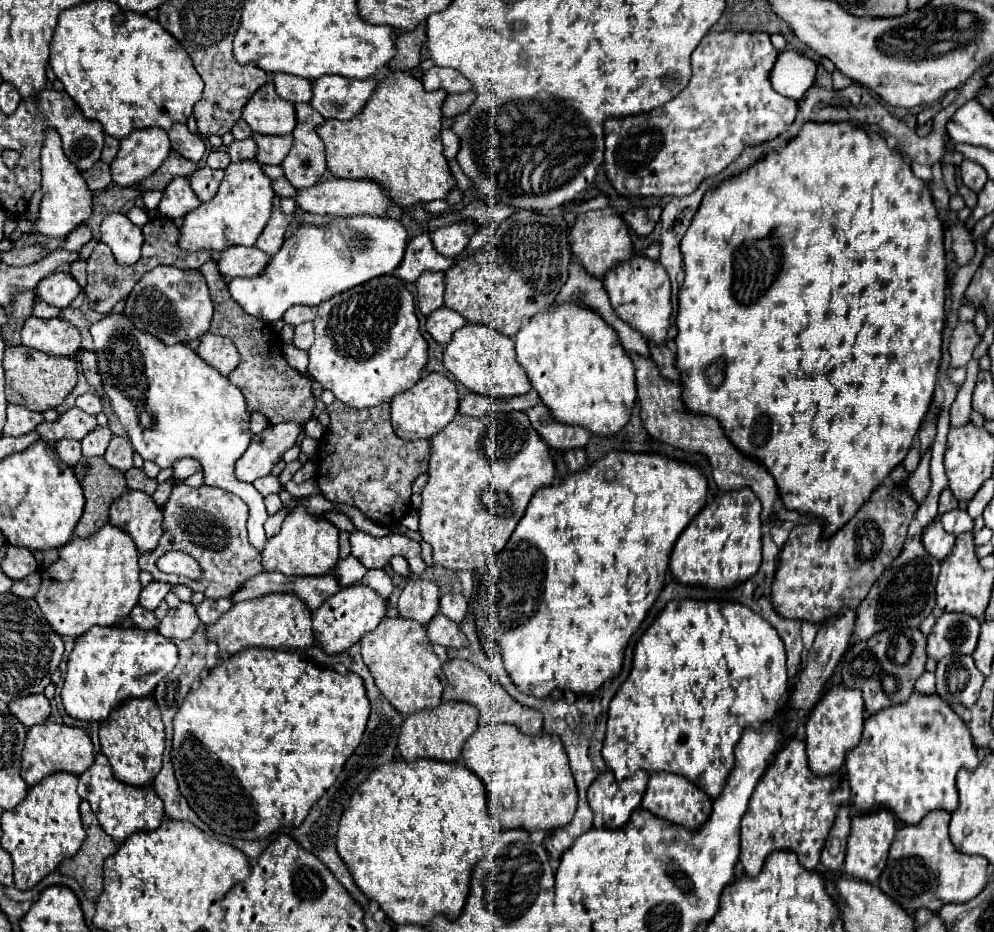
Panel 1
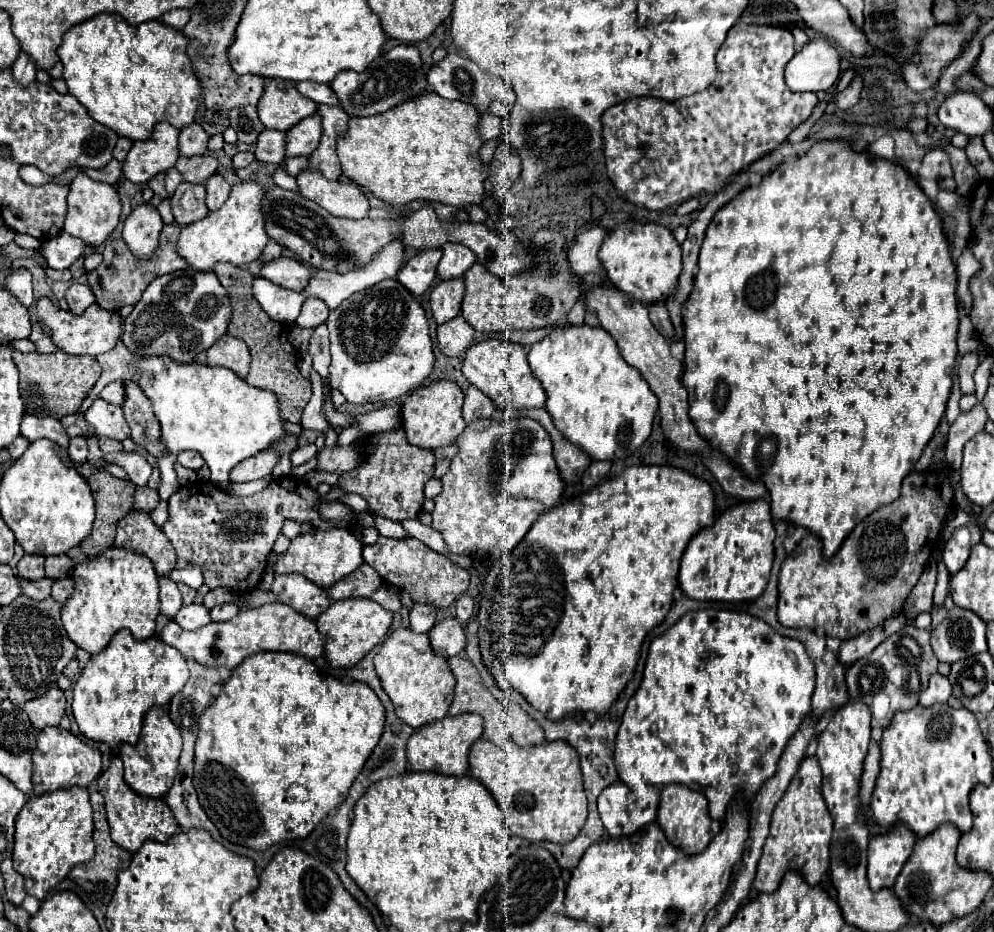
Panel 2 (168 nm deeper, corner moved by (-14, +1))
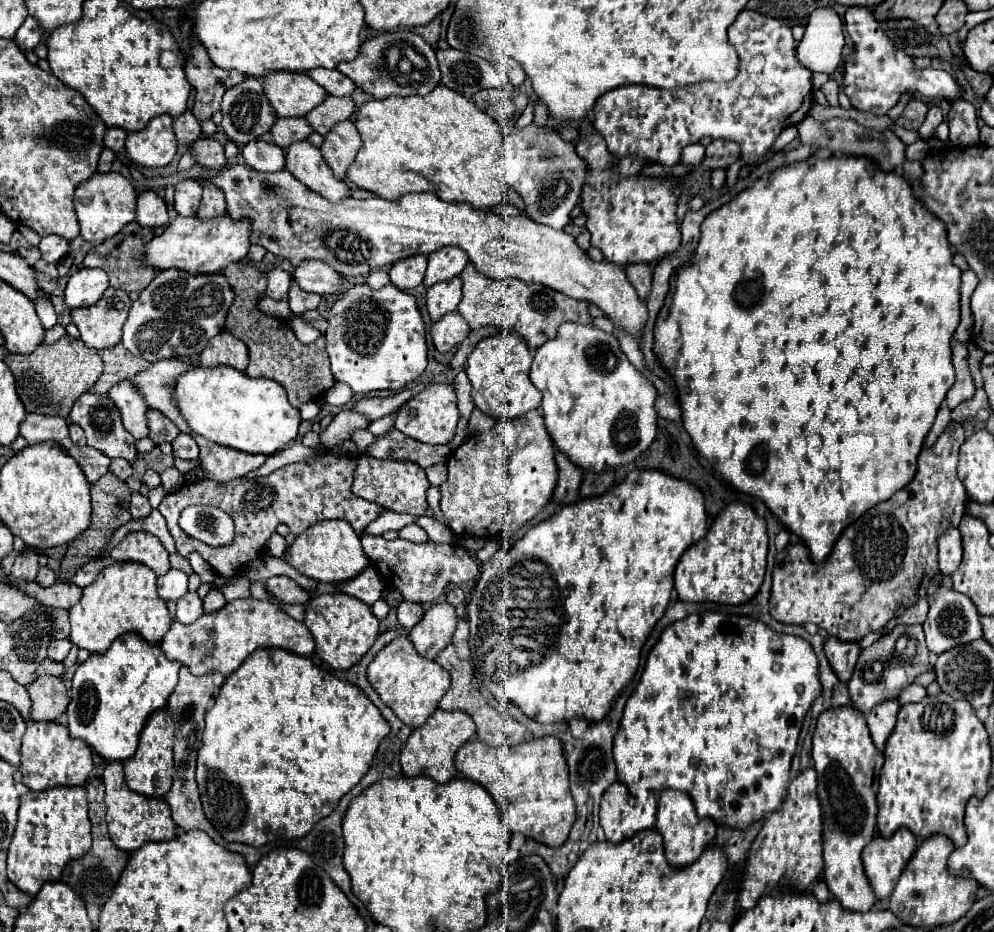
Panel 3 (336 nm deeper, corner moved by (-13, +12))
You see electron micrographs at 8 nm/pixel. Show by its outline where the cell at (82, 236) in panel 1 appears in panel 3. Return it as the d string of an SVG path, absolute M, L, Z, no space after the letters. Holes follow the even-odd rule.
M46 235L46 237L42 237L38 249L46 263L58 263L68 253L70 243L60 235Z

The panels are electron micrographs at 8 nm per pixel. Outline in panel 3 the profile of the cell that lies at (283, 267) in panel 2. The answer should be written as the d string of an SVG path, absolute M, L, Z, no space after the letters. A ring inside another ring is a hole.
M302 261L298 267L294 267L294 283L300 285L304 291L312 291L312 293L318 293L318 295L336 295L336 293L342 293L344 291L344 285L342 285L342 279L340 275L328 265L328 263L322 263L322 261Z

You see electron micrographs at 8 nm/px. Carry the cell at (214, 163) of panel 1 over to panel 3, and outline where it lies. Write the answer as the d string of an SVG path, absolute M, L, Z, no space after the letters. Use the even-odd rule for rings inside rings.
M250 141L242 147L242 156L246 165L260 172L277 172L286 165L285 152L274 143Z

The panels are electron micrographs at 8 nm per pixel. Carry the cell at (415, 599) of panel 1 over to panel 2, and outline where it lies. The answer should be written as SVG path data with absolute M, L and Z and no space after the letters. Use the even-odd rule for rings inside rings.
M415 604L411 614L409 614L409 620L411 620L411 630L415 632L429 632L435 624L435 616L437 616L437 610L427 606L427 604Z

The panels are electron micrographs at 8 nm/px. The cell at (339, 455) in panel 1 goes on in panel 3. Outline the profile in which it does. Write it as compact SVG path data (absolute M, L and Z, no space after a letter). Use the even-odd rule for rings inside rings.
M358 457L352 491L362 499L368 499L372 503L382 505L384 509L390 509L396 513L424 515L424 511L428 507L428 503L426 503L428 487L430 487L430 483L426 479L426 473L418 463L412 463L412 461L380 461L374 457Z

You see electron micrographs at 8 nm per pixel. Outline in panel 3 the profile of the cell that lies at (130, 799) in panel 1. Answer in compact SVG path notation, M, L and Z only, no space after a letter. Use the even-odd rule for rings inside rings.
M110 761L104 767L102 781L106 787L106 807L108 807L108 831L116 847L124 851L136 851L146 841L170 841L176 835L176 825L172 823L170 805L164 799L146 797L126 787L124 771L120 761Z

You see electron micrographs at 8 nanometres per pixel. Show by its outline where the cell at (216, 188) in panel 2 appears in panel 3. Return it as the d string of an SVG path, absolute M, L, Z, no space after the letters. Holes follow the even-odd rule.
M202 181L202 189L204 189L204 195L202 195L202 203L198 209L198 217L210 219L214 215L222 215L226 211L224 191L208 181Z

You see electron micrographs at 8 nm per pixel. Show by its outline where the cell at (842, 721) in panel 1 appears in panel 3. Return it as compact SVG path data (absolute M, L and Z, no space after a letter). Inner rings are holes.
M852 705L822 711L812 739L812 759L818 773L818 799L824 821L824 881L846 911L866 913L874 909L878 899L866 879L860 855L874 837L878 775L884 763L882 753L872 743L866 717Z

